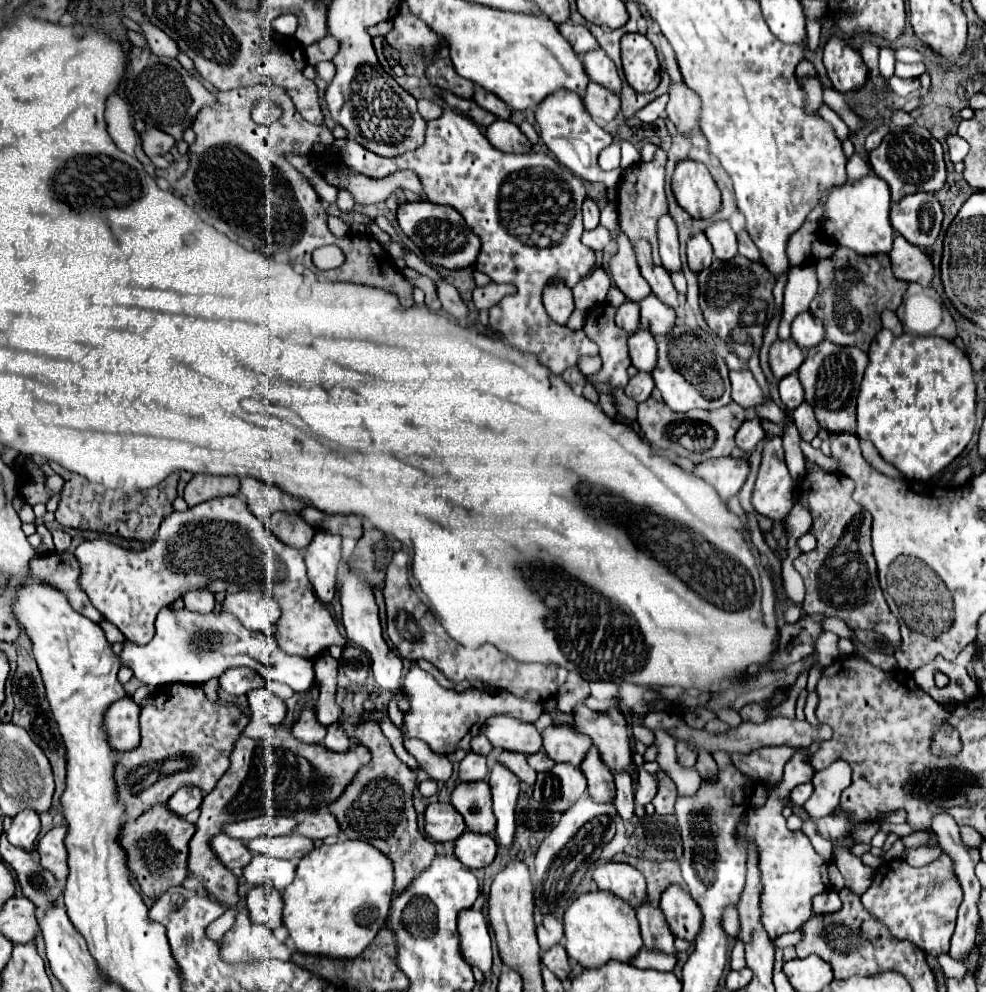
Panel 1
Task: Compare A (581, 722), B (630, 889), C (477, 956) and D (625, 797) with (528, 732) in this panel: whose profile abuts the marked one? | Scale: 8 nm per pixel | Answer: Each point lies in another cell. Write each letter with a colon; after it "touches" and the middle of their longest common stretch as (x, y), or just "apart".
A: apart
B: apart
C: apart
D: apart

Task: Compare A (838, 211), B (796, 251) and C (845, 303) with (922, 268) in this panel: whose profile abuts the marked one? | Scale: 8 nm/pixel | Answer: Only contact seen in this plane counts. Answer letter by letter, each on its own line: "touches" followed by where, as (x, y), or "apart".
A: touches (892, 243)
B: apart
C: touches (893, 271)

